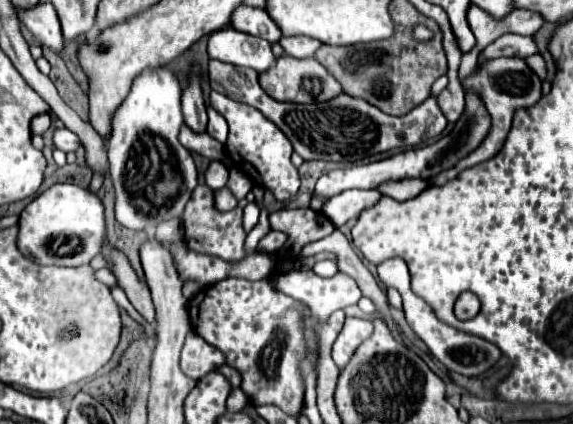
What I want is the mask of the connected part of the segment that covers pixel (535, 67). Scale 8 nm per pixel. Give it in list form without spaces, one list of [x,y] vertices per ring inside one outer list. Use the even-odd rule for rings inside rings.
[[[536,53],[528,58],[526,58],[526,63],[528,63],[528,66],[540,77],[541,80],[544,80],[547,75],[546,71],[546,63],[544,61],[544,58]]]

